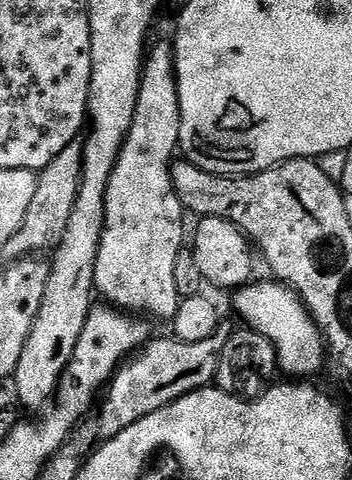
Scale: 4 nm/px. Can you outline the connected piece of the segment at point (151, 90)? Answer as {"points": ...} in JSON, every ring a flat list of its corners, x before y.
{"points":[[169,43,158,44,155,48,153,45,153,47,149,49,148,55,144,60,142,81,140,82,140,94,136,98,136,114,132,118,130,133,126,135,126,141,120,150,120,158,112,170,112,178,108,182,108,190,106,191,106,229,102,235,102,241,100,242,100,254,98,255,98,261,96,262,94,287,97,295,101,297,101,299,102,296,106,299,103,301,109,302,113,307,119,310,125,310,131,314,145,314,150,318,159,316,160,319,166,320,166,322,173,321,176,310,178,309,178,302,180,299,180,289,177,277,178,255,184,251,184,244,182,244,182,216,184,217,184,209,180,202,180,198,174,193,174,183,172,182,172,174,170,173,170,166,174,163,176,153,180,148,178,143,179,138,180,94,178,93,178,77,174,75,174,53]]}

